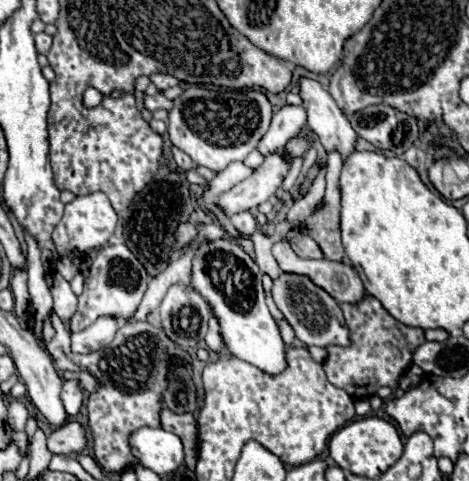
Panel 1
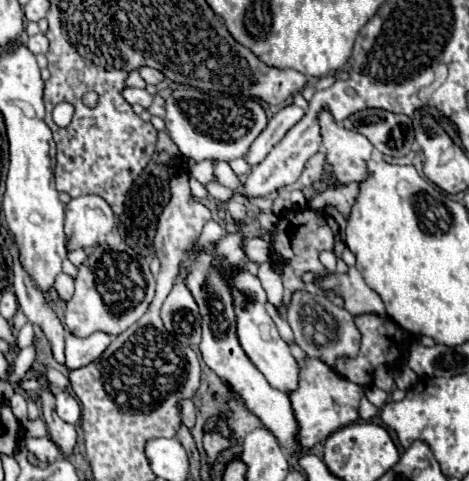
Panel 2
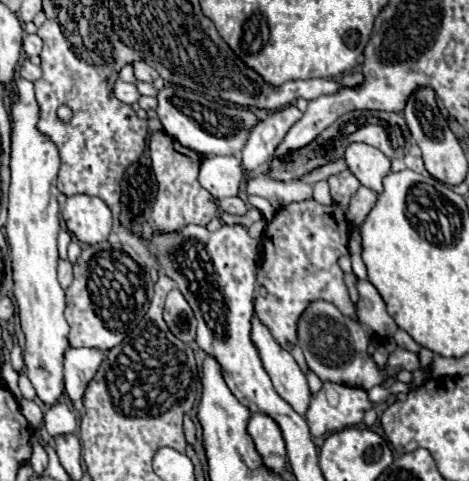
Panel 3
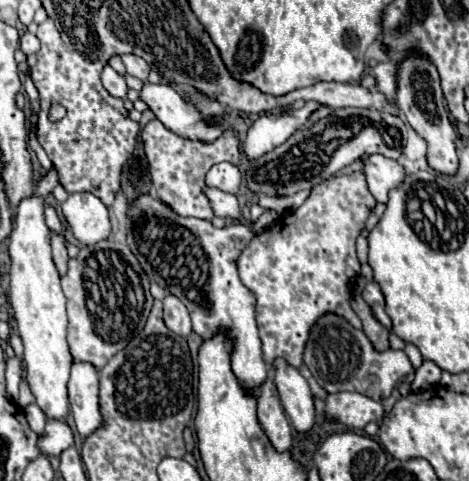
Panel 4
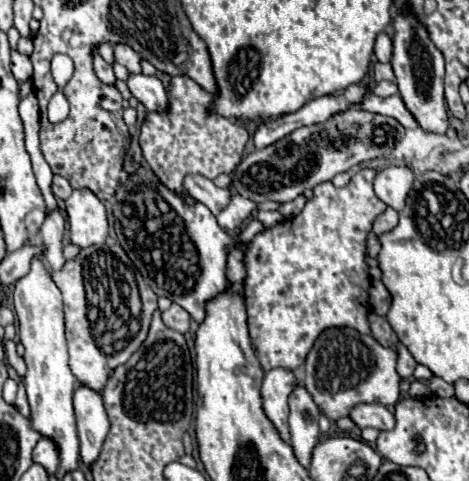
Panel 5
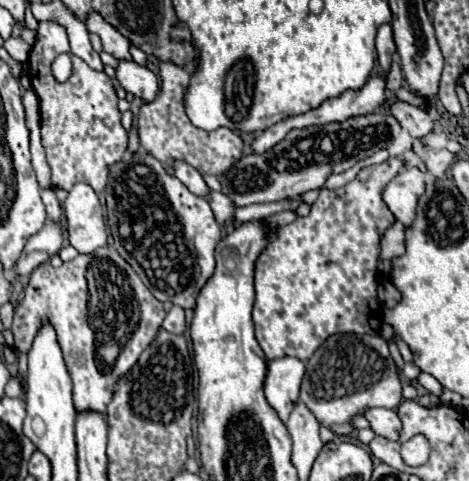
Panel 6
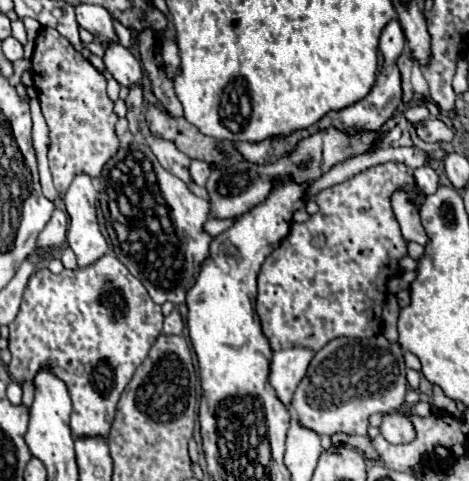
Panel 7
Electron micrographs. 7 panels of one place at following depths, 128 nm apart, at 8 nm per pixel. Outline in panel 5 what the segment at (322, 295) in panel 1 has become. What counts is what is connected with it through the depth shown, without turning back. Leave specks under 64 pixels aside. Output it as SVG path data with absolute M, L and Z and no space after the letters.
M328 328L314 342L306 358L304 388L332 422L350 416L358 404L380 402L394 406L398 402L400 376L396 372L396 350L380 346L372 336L358 334L352 328Z

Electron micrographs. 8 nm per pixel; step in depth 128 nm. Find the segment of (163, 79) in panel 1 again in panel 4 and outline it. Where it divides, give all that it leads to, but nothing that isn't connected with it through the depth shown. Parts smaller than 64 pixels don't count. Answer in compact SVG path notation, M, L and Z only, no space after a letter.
M124 54L124 56L122 56L122 62L124 62L128 74L132 74L132 76L140 78L142 82L146 82L150 68L148 68L148 64L146 64L142 58L138 58L138 56L134 56L134 54Z

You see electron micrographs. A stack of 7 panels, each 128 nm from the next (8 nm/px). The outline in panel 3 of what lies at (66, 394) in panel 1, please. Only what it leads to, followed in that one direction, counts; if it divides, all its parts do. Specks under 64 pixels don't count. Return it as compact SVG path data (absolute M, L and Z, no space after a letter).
M60 402L44 414L44 426L52 438L70 436L76 432L76 416L68 404Z

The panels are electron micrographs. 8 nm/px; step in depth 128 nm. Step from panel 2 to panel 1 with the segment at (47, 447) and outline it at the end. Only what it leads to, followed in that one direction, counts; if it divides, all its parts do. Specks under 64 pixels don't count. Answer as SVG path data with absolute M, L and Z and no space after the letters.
M68 422L64 424L64 428L58 428L48 436L48 450L52 454L76 454L84 446L86 436L78 422Z

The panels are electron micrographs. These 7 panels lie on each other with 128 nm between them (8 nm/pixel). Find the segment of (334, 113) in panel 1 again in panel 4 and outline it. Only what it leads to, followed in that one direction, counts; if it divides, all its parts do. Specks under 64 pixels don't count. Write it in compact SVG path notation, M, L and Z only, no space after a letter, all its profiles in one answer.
M384 156L364 158L364 174L366 174L368 190L378 202L384 202L384 204L388 202L388 192L398 188L406 178L404 168L396 160L390 160Z

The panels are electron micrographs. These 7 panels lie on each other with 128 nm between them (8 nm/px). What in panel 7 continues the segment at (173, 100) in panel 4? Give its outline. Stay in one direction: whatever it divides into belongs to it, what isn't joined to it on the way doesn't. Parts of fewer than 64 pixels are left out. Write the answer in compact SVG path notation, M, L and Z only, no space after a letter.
M106 42L104 44L104 66L106 70L122 84L122 86L132 86L140 82L142 78L142 66L140 60L124 48L120 42Z

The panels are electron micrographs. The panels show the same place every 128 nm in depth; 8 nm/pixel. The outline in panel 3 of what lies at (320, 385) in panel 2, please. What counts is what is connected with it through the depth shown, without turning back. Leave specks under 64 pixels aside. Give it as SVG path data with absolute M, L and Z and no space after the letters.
M324 382L322 390L312 396L306 422L312 436L324 436L326 432L362 424L364 414L370 408L374 408L374 404L370 402L366 390Z

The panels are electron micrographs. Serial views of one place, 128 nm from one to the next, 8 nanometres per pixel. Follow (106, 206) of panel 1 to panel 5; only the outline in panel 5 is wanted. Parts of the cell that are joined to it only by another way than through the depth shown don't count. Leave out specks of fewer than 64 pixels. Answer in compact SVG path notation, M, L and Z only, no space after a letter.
M76 188L66 200L72 244L86 248L104 244L108 238L108 219L104 204L88 188Z

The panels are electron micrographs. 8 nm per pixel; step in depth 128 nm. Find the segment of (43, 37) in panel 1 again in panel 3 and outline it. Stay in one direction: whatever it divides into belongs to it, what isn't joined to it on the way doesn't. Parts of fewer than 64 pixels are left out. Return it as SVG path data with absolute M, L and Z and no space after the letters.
M26 34L24 36L24 52L26 52L26 56L28 58L36 56L36 54L40 54L40 50L42 50L42 40L36 34Z

